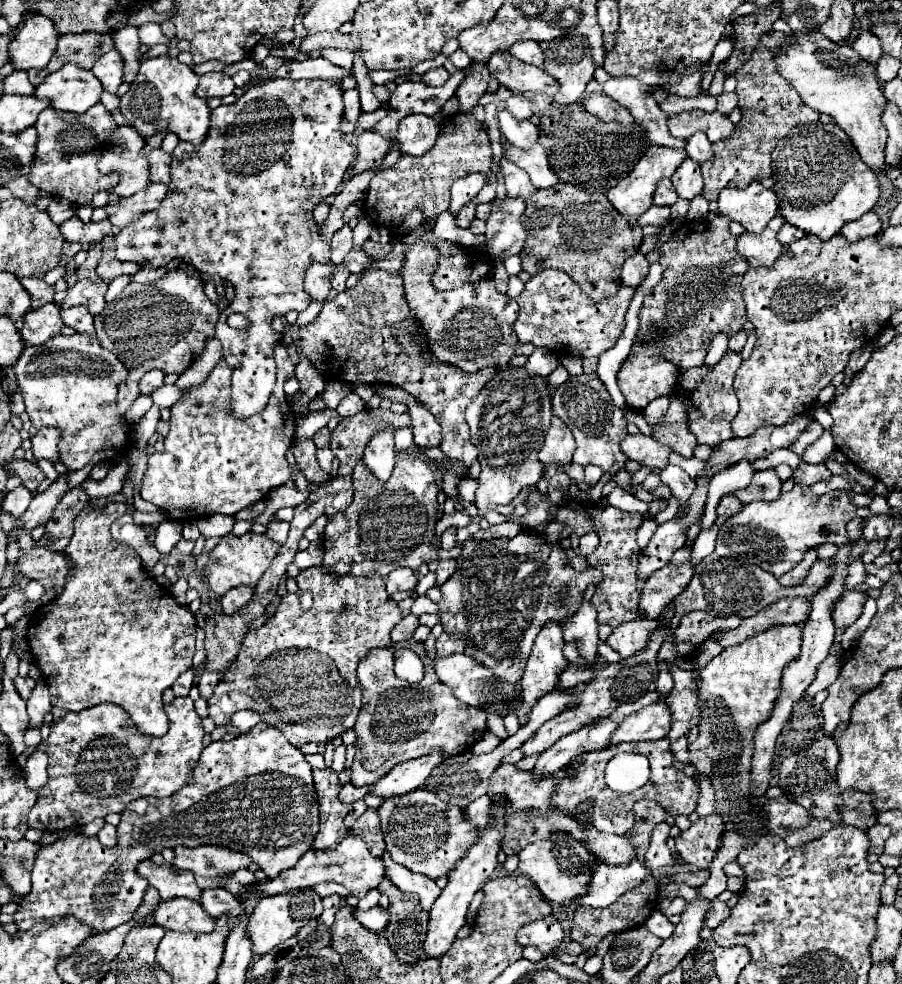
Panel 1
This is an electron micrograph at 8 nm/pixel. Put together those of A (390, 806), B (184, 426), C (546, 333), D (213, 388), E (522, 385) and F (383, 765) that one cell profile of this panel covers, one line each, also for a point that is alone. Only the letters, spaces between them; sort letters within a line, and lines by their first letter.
A
B D
C
E
F

